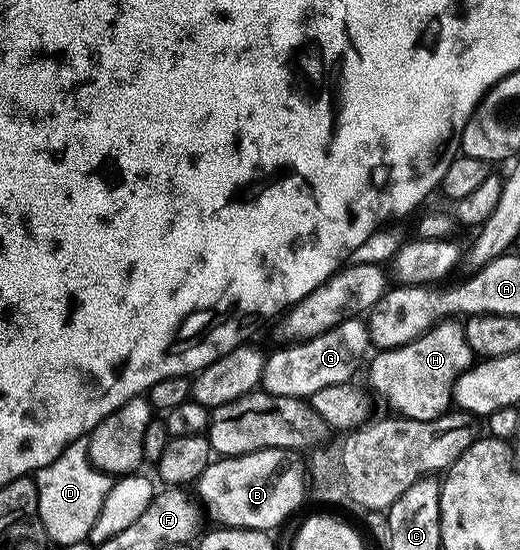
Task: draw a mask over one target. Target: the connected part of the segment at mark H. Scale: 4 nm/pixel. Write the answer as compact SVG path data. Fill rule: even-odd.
M442 320L424 334L420 334L415 340L390 350L377 350L374 355L373 363L369 366L370 384L368 383L368 385L374 391L377 389L383 397L387 398L390 404L397 409L394 411L400 417L411 420L435 420L439 416L450 413L455 402L453 389L460 380L461 374L469 369L475 361L471 344L467 342L464 325L457 320Z

